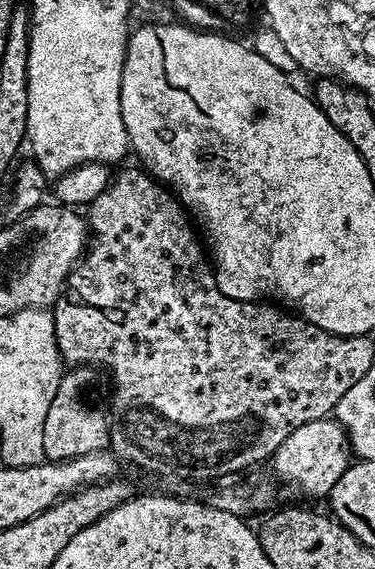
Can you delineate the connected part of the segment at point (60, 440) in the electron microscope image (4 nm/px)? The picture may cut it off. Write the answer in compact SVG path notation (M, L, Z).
M84 365L71 367L60 378L58 391L54 395L53 404L49 407L45 430L42 433L43 455L48 462L76 459L78 456L85 456L91 451L104 448L108 444L111 428L109 429L106 415L101 410L86 405L81 395L86 391L94 375L97 375L96 368Z

